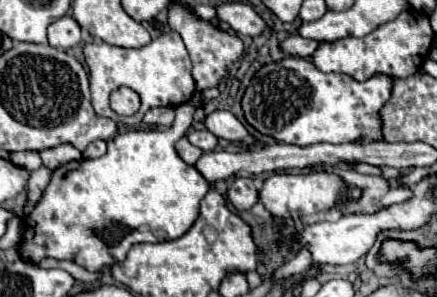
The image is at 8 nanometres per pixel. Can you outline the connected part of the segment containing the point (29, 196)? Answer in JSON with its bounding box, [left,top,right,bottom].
[26,167,50,207]

